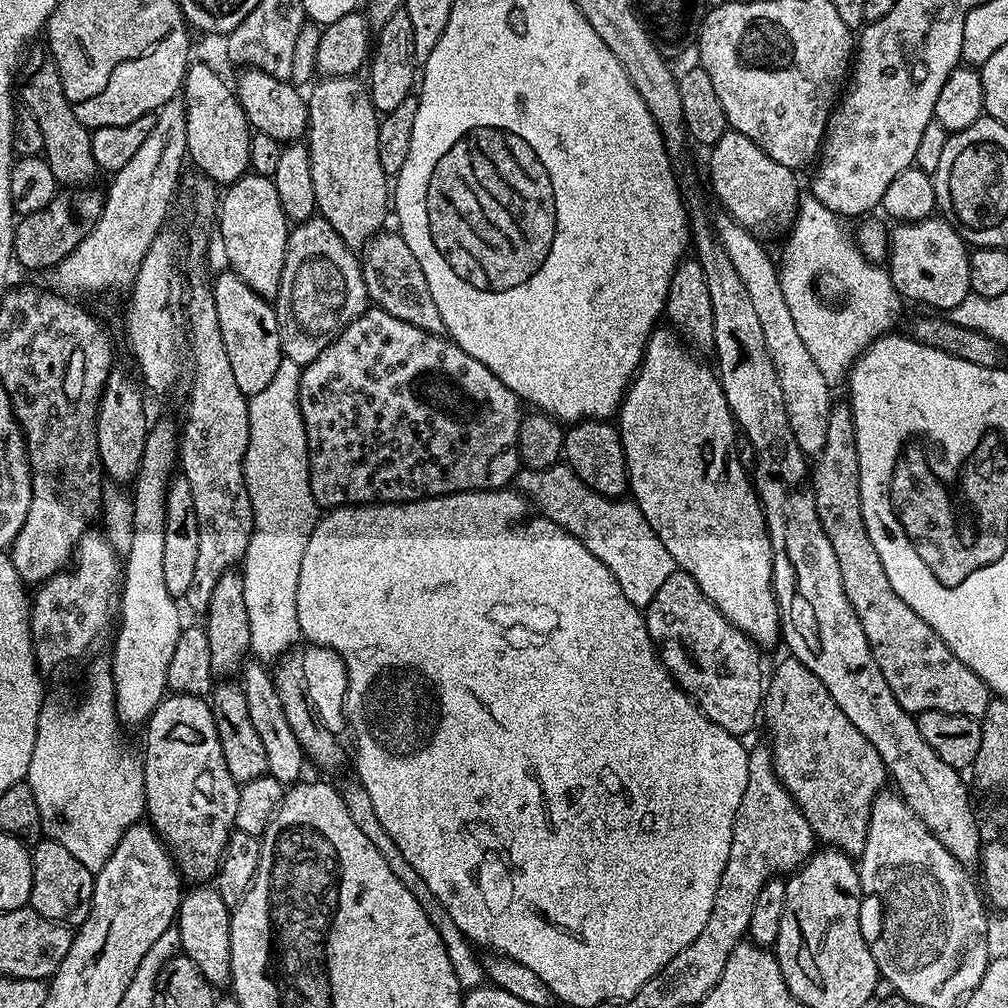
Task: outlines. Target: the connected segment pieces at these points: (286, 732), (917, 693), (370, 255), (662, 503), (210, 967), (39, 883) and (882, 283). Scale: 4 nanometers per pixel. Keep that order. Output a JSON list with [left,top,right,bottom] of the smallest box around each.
[[238,658,306,786],[810,406,990,718],[362,231,445,336],[618,326,781,649],[174,886,232,986],[30,838,94,926],[780,194,901,382]]

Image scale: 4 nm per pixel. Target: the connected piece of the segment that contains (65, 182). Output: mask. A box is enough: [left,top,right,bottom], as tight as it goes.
[18,58,98,186]

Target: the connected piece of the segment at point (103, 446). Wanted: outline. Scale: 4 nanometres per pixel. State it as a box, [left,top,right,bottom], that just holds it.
[96,370,150,486]

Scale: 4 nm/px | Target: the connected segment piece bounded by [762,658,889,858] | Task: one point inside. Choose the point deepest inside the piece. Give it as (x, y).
(833, 774)

